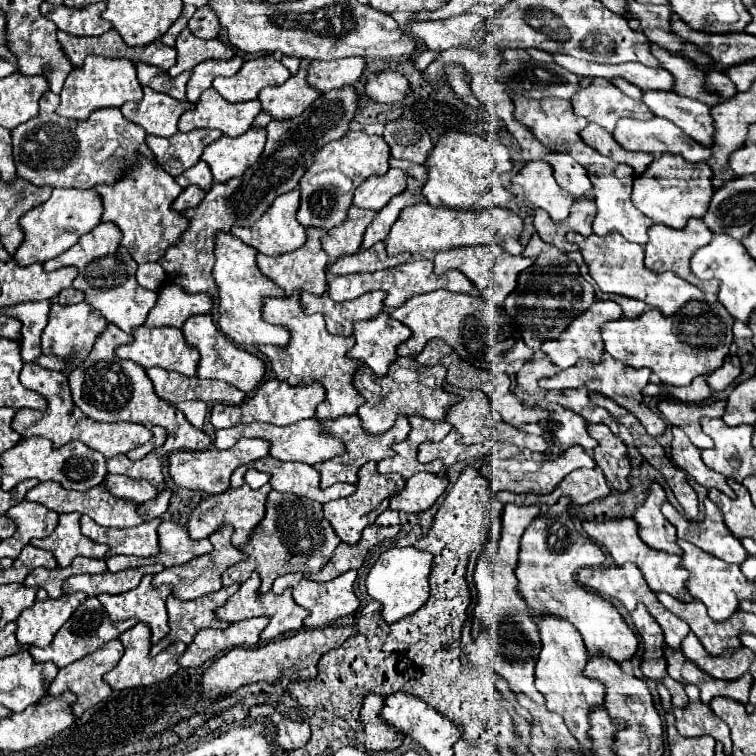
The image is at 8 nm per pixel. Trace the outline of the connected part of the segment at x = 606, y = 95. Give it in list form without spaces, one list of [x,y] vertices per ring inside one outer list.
[[[595,78],[589,88],[573,96],[573,112],[613,132],[619,118],[651,120],[649,108],[641,100],[631,100],[605,78]]]

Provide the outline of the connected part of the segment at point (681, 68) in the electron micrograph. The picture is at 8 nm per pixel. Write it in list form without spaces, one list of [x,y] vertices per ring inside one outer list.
[[[651,44],[651,52],[657,56],[657,60],[661,62],[661,66],[665,66],[677,80],[677,84],[673,86],[673,90],[681,96],[689,96],[693,100],[699,100],[699,102],[707,102],[707,104],[713,104],[717,102],[717,96],[715,94],[709,94],[705,88],[703,88],[703,82],[705,82],[705,74],[699,72],[697,68],[693,68],[689,62],[685,62],[683,58],[679,56],[671,56],[667,50],[663,48],[657,48],[657,44]]]

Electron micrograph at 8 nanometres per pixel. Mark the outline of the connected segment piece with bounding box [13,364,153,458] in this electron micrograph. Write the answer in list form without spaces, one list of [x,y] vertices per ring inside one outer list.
[[[25,364],[23,372],[21,372],[21,384],[33,392],[39,392],[45,400],[47,400],[47,410],[39,412],[39,410],[19,410],[13,418],[13,430],[19,432],[21,436],[29,438],[29,436],[43,436],[49,438],[53,442],[55,448],[61,448],[63,444],[71,442],[71,440],[83,440],[89,448],[101,452],[105,458],[111,458],[115,454],[127,454],[133,448],[145,444],[151,440],[151,430],[141,426],[141,424],[131,424],[131,422],[115,422],[115,424],[103,424],[103,422],[95,422],[91,418],[87,418],[75,404],[71,398],[71,390],[69,390],[69,382],[67,376],[63,372],[55,372],[55,370],[45,370],[39,364]]]

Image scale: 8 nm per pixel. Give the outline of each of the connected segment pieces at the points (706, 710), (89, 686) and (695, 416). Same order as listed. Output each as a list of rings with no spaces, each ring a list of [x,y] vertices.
[[[657,684],[657,692],[661,696],[663,710],[675,714],[677,730],[681,736],[685,736],[685,738],[711,736],[725,746],[725,754],[731,754],[731,738],[729,738],[727,724],[723,720],[719,720],[711,712],[711,708],[699,700],[699,690],[695,686],[685,686],[685,692],[689,696],[689,704],[685,708],[671,706],[671,696],[665,686]]]
[[[113,640],[113,644],[105,644],[105,648],[101,648],[101,652],[95,652],[93,656],[85,656],[85,660],[77,660],[65,668],[59,670],[57,678],[53,680],[53,684],[47,688],[47,694],[51,696],[59,696],[65,690],[71,690],[75,694],[75,704],[73,704],[73,716],[81,716],[87,708],[99,704],[101,700],[107,700],[111,694],[111,688],[103,682],[103,674],[109,672],[123,656],[123,646],[119,640]]]
[[[661,400],[657,404],[661,416],[667,420],[667,424],[679,426],[689,440],[705,450],[705,448],[713,448],[713,440],[703,434],[699,420],[703,416],[711,416],[711,418],[723,418],[725,414],[725,402],[723,400],[715,400],[715,402],[701,402],[701,404],[681,404],[681,402],[669,402],[669,400]]]

